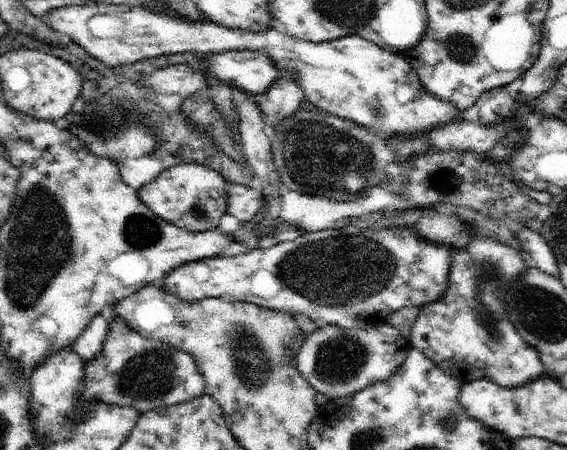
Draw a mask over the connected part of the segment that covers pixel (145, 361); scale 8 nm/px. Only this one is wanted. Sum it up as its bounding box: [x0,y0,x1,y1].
[81,318,205,413]

